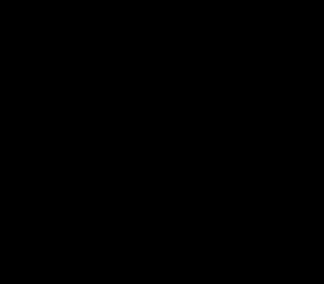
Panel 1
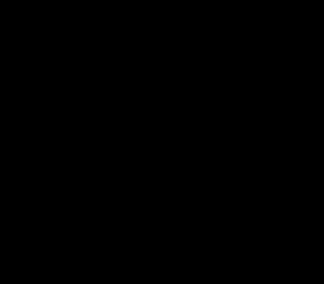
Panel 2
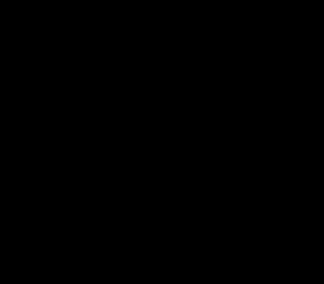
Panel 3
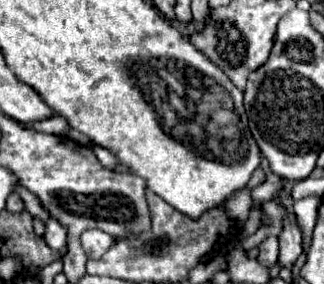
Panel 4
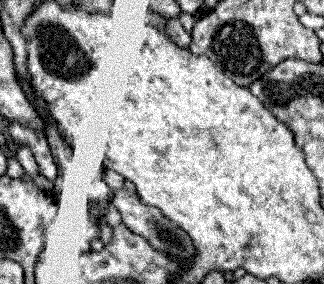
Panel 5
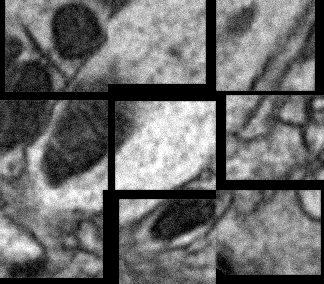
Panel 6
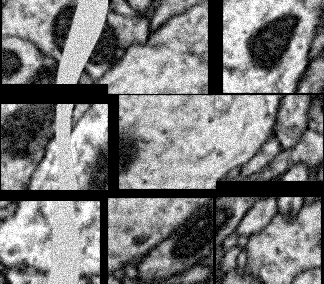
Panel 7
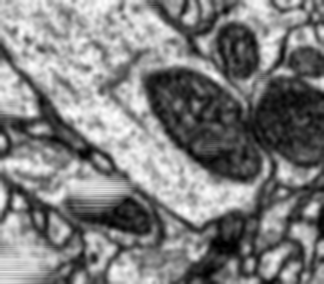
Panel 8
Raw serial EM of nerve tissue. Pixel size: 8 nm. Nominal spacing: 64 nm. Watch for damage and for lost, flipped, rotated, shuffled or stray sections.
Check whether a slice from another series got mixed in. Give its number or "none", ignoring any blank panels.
none

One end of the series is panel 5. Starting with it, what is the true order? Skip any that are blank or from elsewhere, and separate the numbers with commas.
5, 7, 6, 8, 4

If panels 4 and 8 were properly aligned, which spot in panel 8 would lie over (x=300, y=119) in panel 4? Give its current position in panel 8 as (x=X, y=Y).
(x=307, y=130)

